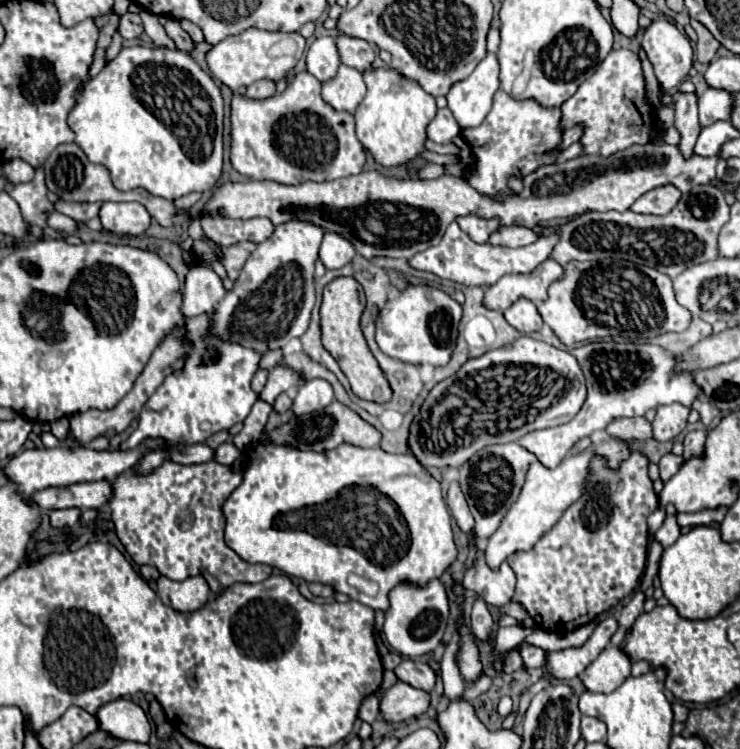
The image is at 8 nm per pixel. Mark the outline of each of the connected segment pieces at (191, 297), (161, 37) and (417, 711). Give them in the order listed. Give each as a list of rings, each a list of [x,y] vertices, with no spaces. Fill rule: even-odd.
[[[192,266],[190,272],[186,274],[182,294],[184,294],[182,314],[190,318],[200,316],[204,312],[212,312],[212,308],[216,308],[216,304],[224,298],[226,290],[222,286],[220,276],[212,268]]]
[[[142,8],[142,10],[140,10],[140,18],[142,18],[142,22],[144,22],[144,32],[154,40],[156,46],[164,46],[164,48],[170,48],[170,50],[176,48],[174,42],[166,36],[166,32],[164,32],[162,24],[158,22],[156,14],[152,14],[152,12],[144,12],[144,8]]]
[[[396,682],[392,688],[382,690],[380,700],[380,716],[386,722],[402,722],[412,716],[420,716],[428,710],[430,696],[424,690],[406,686],[404,682]]]

